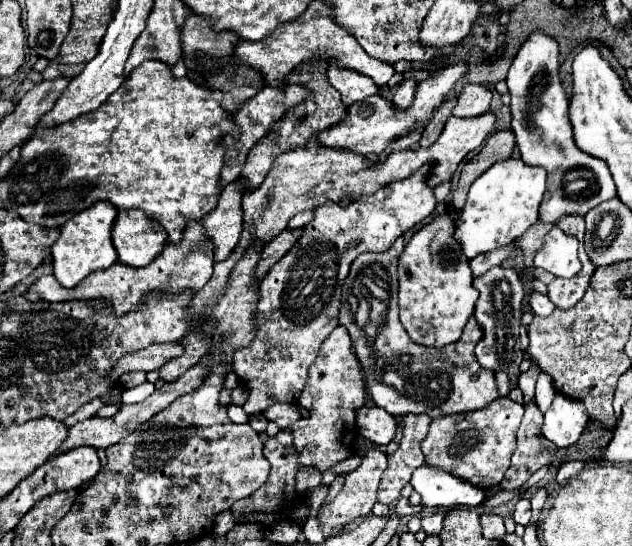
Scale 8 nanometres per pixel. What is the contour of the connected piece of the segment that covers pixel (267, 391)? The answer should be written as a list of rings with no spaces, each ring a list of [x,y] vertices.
[[[426,164],[418,168],[412,176],[382,186],[374,194],[360,196],[350,204],[342,206],[338,202],[324,202],[314,208],[312,220],[302,228],[302,236],[296,240],[294,248],[278,260],[260,282],[260,298],[258,298],[258,332],[254,340],[236,352],[236,374],[244,382],[248,390],[248,400],[242,406],[246,414],[262,414],[270,404],[288,402],[296,404],[298,396],[308,378],[308,368],[314,362],[320,344],[324,338],[338,326],[338,310],[340,310],[340,292],[344,278],[348,276],[352,260],[356,260],[362,252],[384,252],[388,250],[398,236],[410,230],[414,224],[422,222],[436,208],[434,190],[428,184],[432,166]]]

